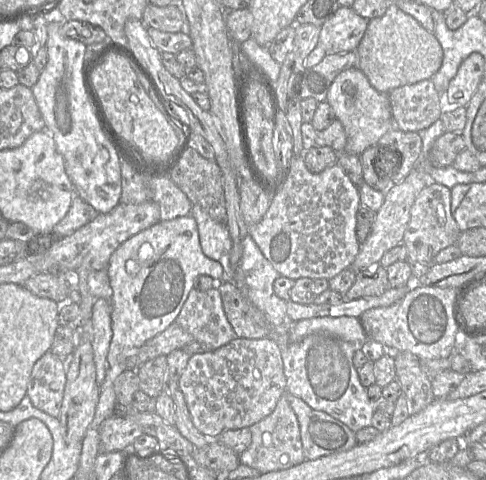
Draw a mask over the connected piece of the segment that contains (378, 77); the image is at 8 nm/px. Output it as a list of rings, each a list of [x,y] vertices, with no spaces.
[[[390,2],[386,13],[369,21],[365,34],[358,45],[357,65],[379,92],[391,90],[432,79],[443,61],[443,48],[434,35],[426,30],[414,17],[403,12]]]

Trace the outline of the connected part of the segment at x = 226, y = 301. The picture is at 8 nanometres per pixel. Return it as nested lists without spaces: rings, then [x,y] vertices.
[[[230,280],[217,282],[223,309],[239,338],[260,339],[273,336],[273,326],[266,315],[254,306]]]

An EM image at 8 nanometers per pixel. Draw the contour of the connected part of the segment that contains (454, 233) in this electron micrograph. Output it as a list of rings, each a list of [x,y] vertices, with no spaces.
[[[429,181],[428,185],[420,191],[410,209],[410,219],[402,242],[408,252],[407,260],[416,260],[431,265],[441,250],[456,244],[460,232],[451,212],[451,189],[443,184]]]

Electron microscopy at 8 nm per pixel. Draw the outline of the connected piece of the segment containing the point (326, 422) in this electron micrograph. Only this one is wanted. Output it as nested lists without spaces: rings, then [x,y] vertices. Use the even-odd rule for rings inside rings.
[[[287,390],[284,395],[299,423],[305,459],[348,451],[358,444],[355,432],[340,420],[324,411],[314,410]]]

